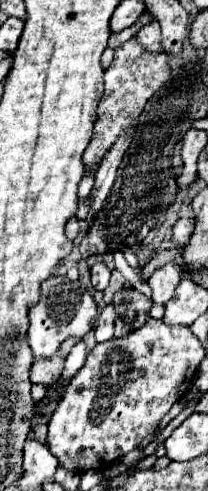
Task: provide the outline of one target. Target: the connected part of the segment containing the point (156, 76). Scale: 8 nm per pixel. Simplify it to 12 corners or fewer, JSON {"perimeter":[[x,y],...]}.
{"perimeter":[[135,36],[105,70],[93,138],[95,170],[145,102],[169,80],[167,54]]}

